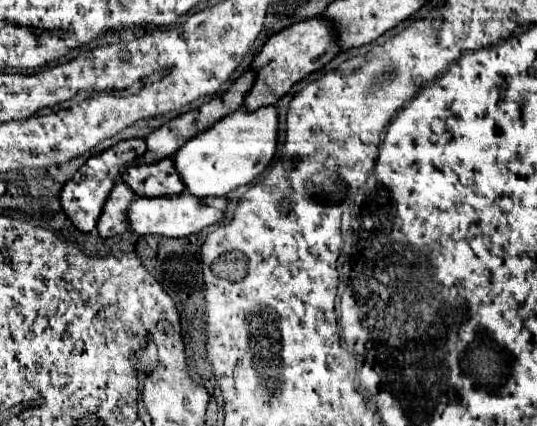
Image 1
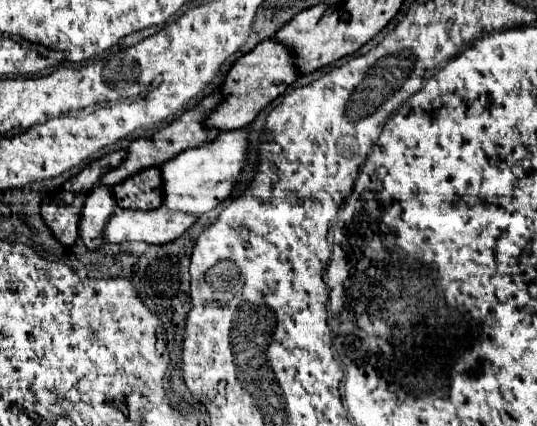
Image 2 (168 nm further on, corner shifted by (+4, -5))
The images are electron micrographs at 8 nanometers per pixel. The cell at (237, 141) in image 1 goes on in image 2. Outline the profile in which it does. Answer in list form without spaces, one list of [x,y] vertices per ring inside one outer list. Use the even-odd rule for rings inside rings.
[[[244,129],[222,131],[212,143],[206,143],[196,149],[186,149],[174,159],[160,165],[164,205],[170,207],[170,211],[182,211],[198,217],[222,203],[232,193],[232,187],[242,167],[246,165],[246,137],[248,133]]]

